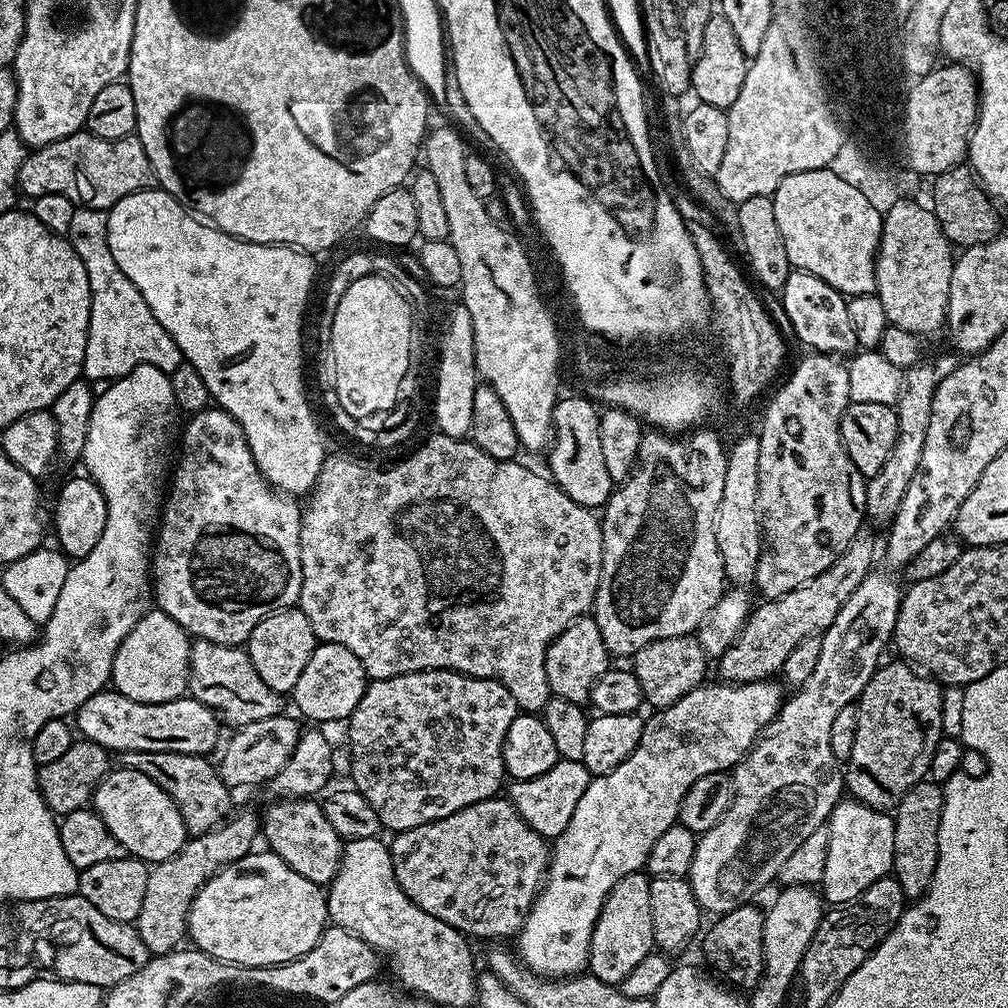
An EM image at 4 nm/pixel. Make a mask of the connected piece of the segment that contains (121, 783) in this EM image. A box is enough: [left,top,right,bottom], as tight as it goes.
[90,767,189,865]

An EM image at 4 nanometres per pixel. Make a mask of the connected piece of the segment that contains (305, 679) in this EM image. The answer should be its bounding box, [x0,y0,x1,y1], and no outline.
[290,642,369,722]

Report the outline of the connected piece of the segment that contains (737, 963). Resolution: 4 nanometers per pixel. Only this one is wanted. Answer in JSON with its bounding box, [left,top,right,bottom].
[703,902,764,990]

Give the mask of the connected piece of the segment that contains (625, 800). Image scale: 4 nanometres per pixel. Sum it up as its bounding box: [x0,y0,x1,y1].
[514,679,782,978]

